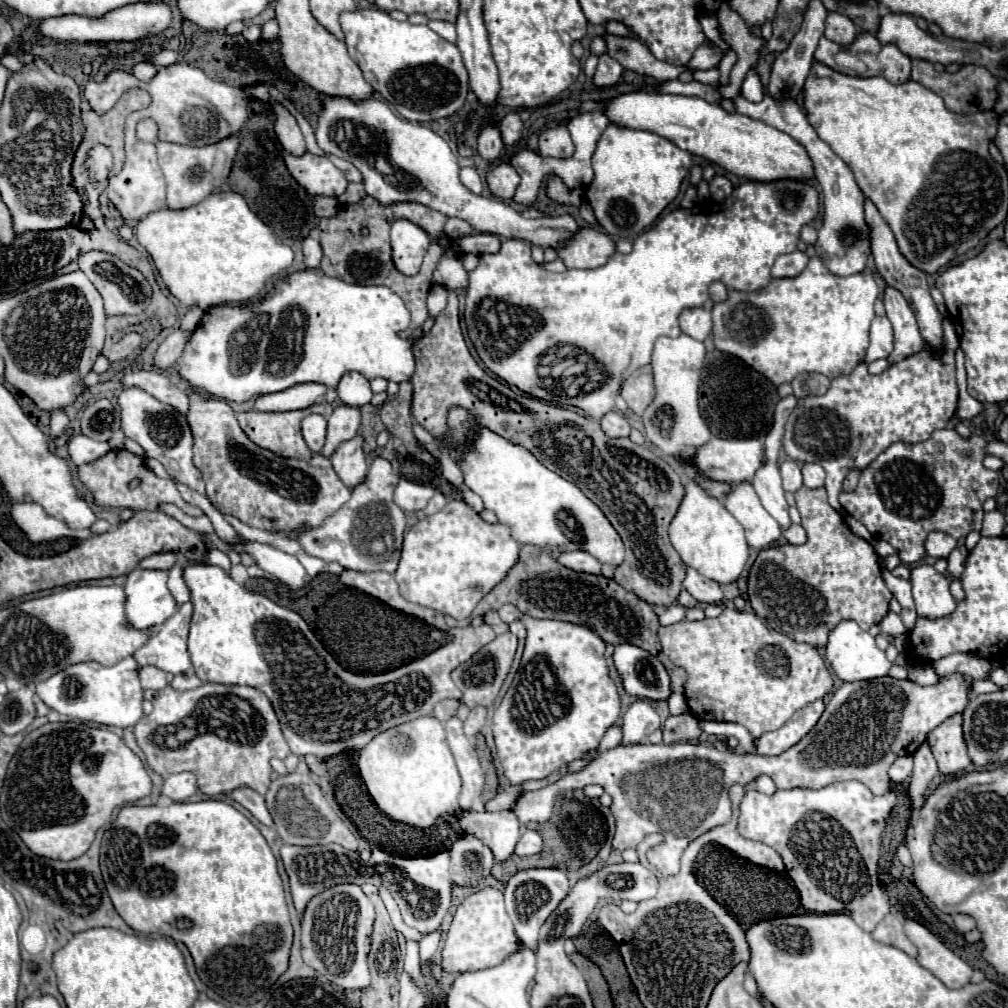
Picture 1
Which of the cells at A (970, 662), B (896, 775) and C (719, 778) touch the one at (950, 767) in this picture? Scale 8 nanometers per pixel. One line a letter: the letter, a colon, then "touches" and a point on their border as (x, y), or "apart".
A: apart
B: apart
C: touches (941, 723)

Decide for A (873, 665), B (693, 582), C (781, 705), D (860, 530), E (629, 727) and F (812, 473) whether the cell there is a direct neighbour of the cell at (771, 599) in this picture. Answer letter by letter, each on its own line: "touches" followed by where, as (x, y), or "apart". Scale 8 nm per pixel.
A: touches (842, 621)
B: apart
C: touches (783, 633)
D: touches (852, 531)
E: apart
F: touches (812, 487)

